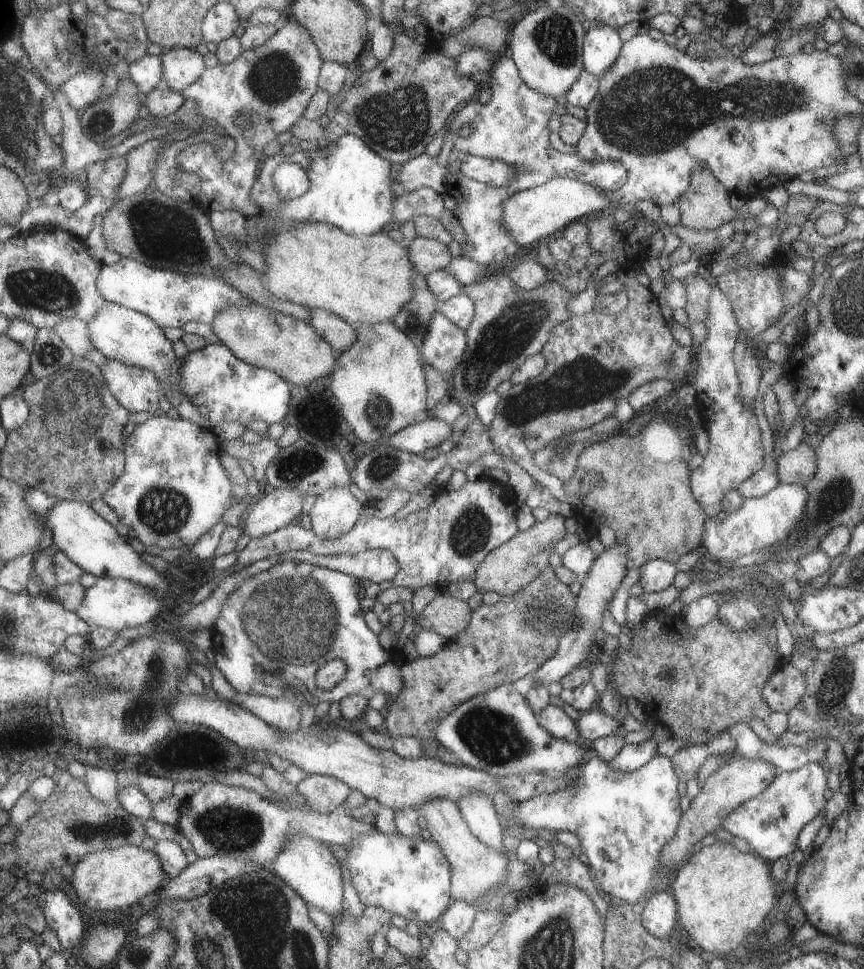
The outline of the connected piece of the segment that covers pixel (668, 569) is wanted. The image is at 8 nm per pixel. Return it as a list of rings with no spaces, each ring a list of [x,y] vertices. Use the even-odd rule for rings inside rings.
[[[653,559],[639,568],[638,583],[642,592],[657,592],[667,588],[675,578],[675,563]]]

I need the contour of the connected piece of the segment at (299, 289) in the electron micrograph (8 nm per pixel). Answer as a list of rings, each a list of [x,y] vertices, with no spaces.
[[[311,222],[299,228],[283,228],[279,234],[269,238],[269,246],[263,250],[265,270],[261,273],[261,284],[277,298],[305,305],[307,308],[325,309],[341,316],[343,320],[355,326],[361,322],[387,322],[405,308],[413,298],[415,272],[427,276],[432,272],[447,269],[454,259],[447,244],[437,239],[423,236],[410,241],[397,242],[383,230],[377,234],[356,235],[345,232],[342,228],[329,223]]]

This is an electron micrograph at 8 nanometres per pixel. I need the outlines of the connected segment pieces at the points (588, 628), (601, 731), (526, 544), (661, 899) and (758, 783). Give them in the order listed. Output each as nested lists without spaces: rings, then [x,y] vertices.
[[[614,542],[605,549],[598,549],[595,560],[591,562],[589,570],[582,578],[581,588],[575,598],[575,606],[573,606],[573,614],[575,614],[575,626],[571,626],[565,634],[561,634],[558,638],[557,650],[555,654],[541,663],[535,672],[530,673],[529,686],[547,686],[551,682],[558,682],[570,670],[573,670],[586,657],[586,653],[590,649],[591,642],[595,642],[598,636],[593,638],[593,634],[600,634],[600,623],[603,608],[607,607],[609,601],[613,597],[613,593],[619,587],[623,576],[626,573],[627,564],[627,546]]]
[[[595,710],[581,712],[578,718],[573,720],[573,724],[575,724],[576,736],[581,736],[589,741],[609,736],[622,729],[619,717],[607,716],[601,711]]]
[[[554,510],[542,522],[535,522],[531,527],[517,534],[509,541],[505,541],[497,549],[493,549],[476,569],[473,584],[478,592],[488,590],[496,592],[500,596],[516,593],[523,589],[534,578],[537,578],[547,568],[547,558],[552,552],[555,543],[564,535],[563,513]]]
[[[668,890],[653,893],[643,905],[641,926],[646,933],[657,938],[668,937],[676,922],[676,904]]]
[[[738,751],[723,754],[723,764],[705,778],[700,785],[700,792],[690,799],[688,808],[681,813],[673,838],[667,844],[663,844],[659,852],[661,872],[665,872],[665,868],[676,871],[690,854],[689,850],[695,842],[699,842],[705,834],[711,834],[720,828],[721,820],[743,801],[749,801],[759,792],[763,792],[776,774],[773,772],[773,765],[765,760],[751,759]]]

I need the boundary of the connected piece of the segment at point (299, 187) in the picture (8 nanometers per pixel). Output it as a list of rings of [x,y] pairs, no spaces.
[[[286,162],[275,169],[272,184],[277,190],[277,198],[283,202],[303,196],[310,187],[310,178],[300,163]]]

